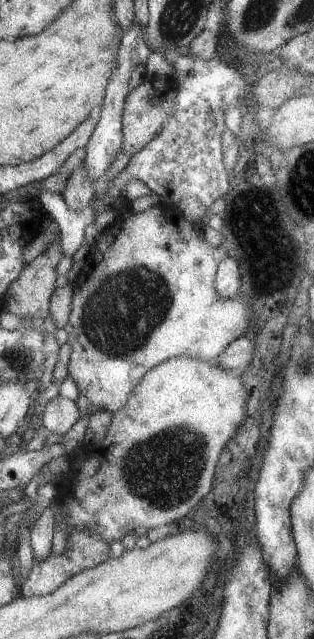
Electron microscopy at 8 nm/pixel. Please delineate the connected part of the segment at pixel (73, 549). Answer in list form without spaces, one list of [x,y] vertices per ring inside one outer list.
[[[76,528],[70,530],[62,553],[58,555],[50,553],[45,559],[34,560],[32,562],[26,578],[21,581],[22,596],[43,596],[52,593],[69,577],[80,573],[83,569],[94,567],[101,561],[104,561],[109,557],[109,544],[104,541],[101,534],[91,534],[88,530],[79,530]]]

